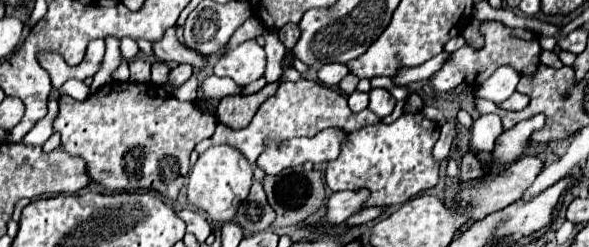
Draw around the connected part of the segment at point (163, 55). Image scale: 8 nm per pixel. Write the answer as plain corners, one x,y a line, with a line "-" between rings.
168,29
164,33
164,37
154,43
154,55
158,55
158,59
164,63
172,63
172,61
174,63
188,63
194,69
204,69
208,63
206,55
200,55
200,53
192,51
190,47
186,47
184,43
180,43
174,29

